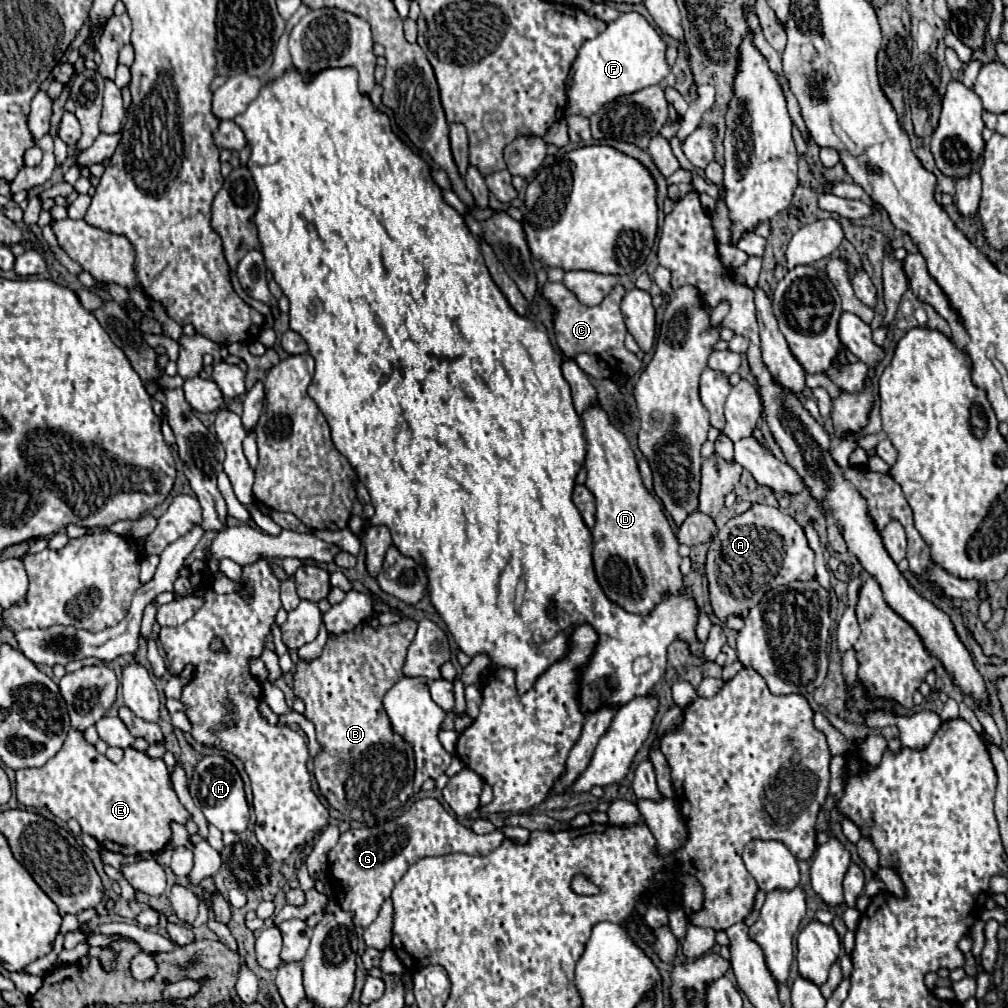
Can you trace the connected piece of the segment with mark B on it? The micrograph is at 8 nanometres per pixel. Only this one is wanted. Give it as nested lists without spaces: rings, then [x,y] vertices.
[[[405,618],[393,626],[373,628],[369,622],[361,622],[357,628],[345,634],[329,634],[321,656],[313,660],[299,660],[295,664],[293,692],[305,702],[305,716],[315,724],[317,742],[323,746],[315,756],[315,780],[327,802],[343,816],[365,822],[367,826],[383,824],[393,818],[405,802],[413,796],[413,748],[403,736],[397,736],[389,728],[389,718],[383,710],[385,692],[403,678],[403,664],[407,648],[415,636],[417,622]]]

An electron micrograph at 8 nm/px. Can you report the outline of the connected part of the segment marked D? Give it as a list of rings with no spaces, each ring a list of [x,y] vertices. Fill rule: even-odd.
[[[595,404],[581,414],[587,440],[587,482],[597,500],[597,520],[593,534],[593,566],[605,596],[627,612],[649,614],[657,602],[683,586],[679,572],[679,542],[663,514],[657,498],[645,488],[635,454],[611,422],[607,412]]]

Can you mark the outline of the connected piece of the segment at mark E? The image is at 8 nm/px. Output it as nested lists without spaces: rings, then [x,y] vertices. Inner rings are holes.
[[[75,728],[69,730],[63,748],[41,768],[21,768],[17,770],[17,800],[23,806],[47,808],[61,820],[77,820],[81,830],[93,836],[103,848],[111,852],[121,852],[123,856],[141,854],[141,852],[159,852],[171,838],[171,822],[187,824],[191,814],[179,802],[169,770],[161,758],[151,758],[147,752],[139,752],[135,748],[125,748],[125,756],[121,762],[111,762],[105,754],[99,754],[93,744],[83,738],[83,732]]]

